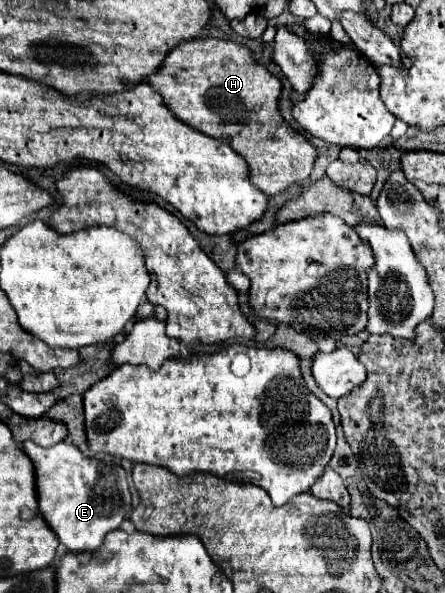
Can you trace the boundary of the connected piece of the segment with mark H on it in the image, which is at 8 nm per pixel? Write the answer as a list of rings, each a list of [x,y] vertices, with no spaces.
[[[212,37],[184,41],[166,55],[160,71],[148,77],[148,85],[162,93],[164,103],[182,123],[226,141],[242,155],[260,191],[278,195],[310,177],[318,151],[306,135],[282,119],[278,109],[282,81],[256,63],[248,47]]]

